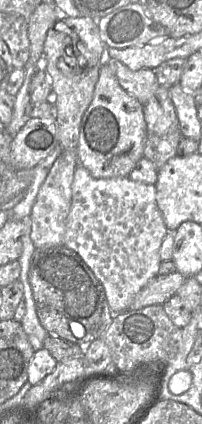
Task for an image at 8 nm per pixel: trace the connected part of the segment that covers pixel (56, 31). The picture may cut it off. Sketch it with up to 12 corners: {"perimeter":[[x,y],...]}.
{"perimeter":[[58,20],[44,53],[58,142],[77,149],[106,46],[98,21]]}

